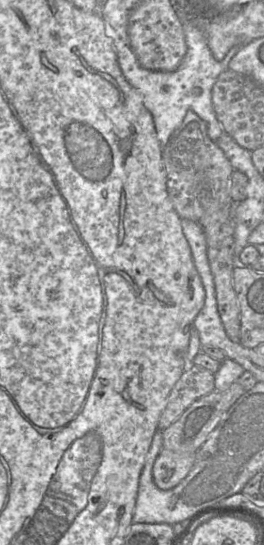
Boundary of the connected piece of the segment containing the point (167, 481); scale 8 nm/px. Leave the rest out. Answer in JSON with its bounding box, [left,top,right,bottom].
[153,448,196,490]

